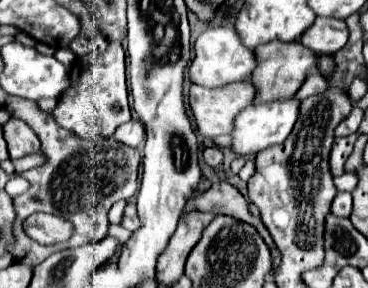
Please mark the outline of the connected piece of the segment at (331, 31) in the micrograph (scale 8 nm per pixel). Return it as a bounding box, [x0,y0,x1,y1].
[301,17,349,55]

